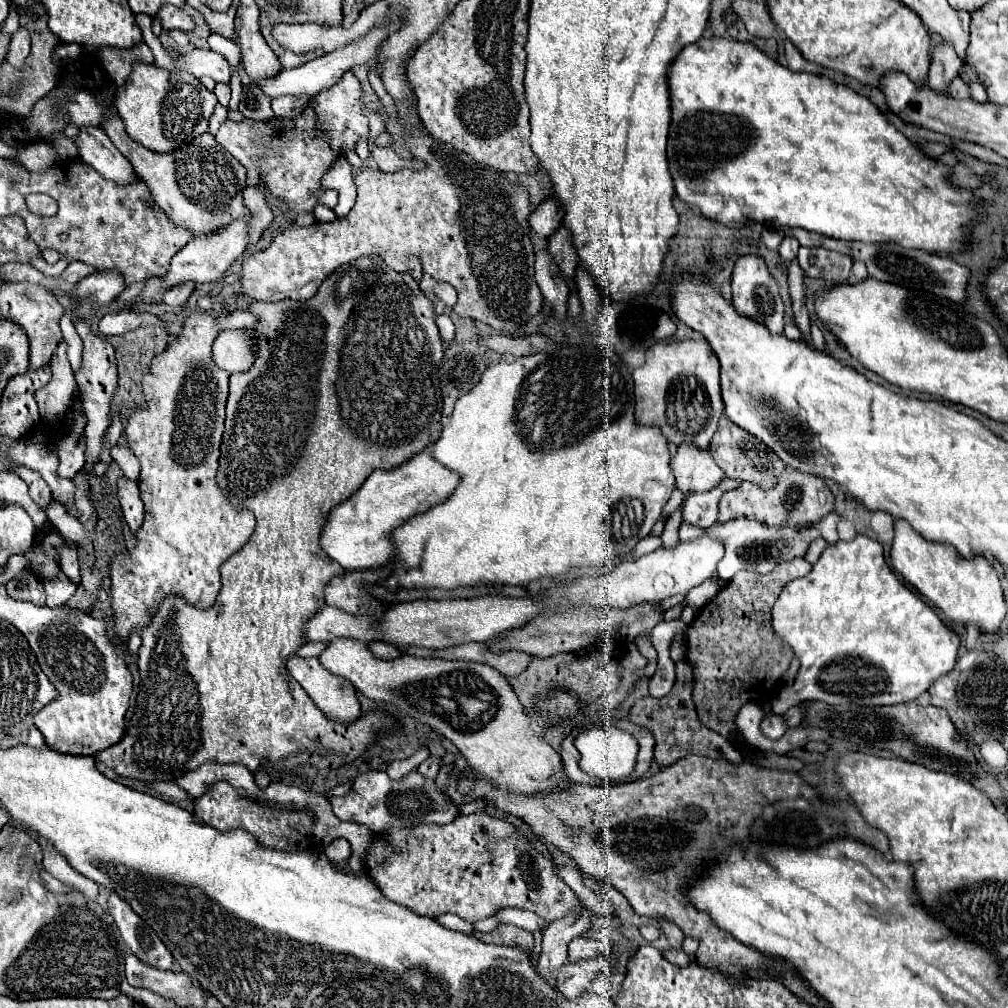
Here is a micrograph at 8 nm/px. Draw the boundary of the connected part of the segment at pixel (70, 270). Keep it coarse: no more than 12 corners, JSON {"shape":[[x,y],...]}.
{"shape":[[75,260],[61,278],[71,284],[91,276],[95,266]]}

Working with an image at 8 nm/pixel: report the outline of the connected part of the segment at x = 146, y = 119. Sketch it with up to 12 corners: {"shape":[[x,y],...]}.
{"shape":[[135,60],[113,102],[135,142],[171,152],[217,98],[185,70]]}

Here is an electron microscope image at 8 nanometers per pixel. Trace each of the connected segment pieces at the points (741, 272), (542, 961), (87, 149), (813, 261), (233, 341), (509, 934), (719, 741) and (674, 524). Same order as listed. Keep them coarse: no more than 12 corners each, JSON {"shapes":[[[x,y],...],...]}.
{"shapes":[[[763,258],[733,268],[733,304],[783,332],[785,306]],[[583,904],[543,932],[539,974],[555,986],[569,942],[591,928],[595,914]],[[81,128],[81,160],[115,184],[139,180],[103,128]],[[801,246],[807,276],[847,280],[853,260],[825,248]],[[247,328],[225,330],[213,344],[229,374],[251,368],[257,338]],[[503,924],[487,934],[473,936],[483,942],[521,946],[533,952],[529,930]],[[677,662],[663,698],[641,698],[629,720],[655,736],[655,760],[741,754],[697,718],[693,668]],[[682,505],[667,520],[661,535],[663,548],[677,544]]]}

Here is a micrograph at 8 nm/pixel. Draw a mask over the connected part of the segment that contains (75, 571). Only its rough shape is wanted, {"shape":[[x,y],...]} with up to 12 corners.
{"shape":[[63,540],[61,548],[61,570],[75,580],[79,578],[77,546]]}

